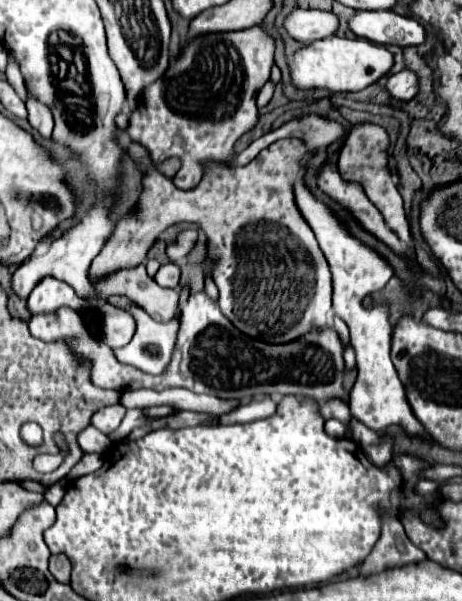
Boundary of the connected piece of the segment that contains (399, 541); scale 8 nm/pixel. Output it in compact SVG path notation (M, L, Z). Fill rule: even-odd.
M385 512L381 526L383 530L379 542L369 554L369 558L363 562L361 574L375 574L379 570L387 570L389 566L415 564L425 558L425 554L417 546L413 546L413 542L407 538L403 524L397 518L391 518Z

